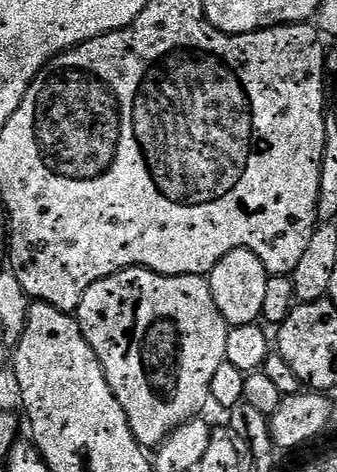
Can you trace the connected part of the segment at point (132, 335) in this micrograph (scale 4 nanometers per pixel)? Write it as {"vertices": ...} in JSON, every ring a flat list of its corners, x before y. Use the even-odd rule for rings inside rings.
{"vertices":[[133,266,131,270,121,270,96,284,92,284,88,288,88,292,84,292,84,300,80,300,76,317,80,328,84,332,84,340,88,340,88,344,92,344,92,352,96,352,96,356,104,368,104,376,116,396,116,400,120,400,120,408,124,408,124,412,130,421,132,432,143,448,161,446,172,431,180,428,186,422,191,422,192,419,199,417,203,413,202,409,208,406,210,402,212,376,216,372,216,368,220,368,220,364,226,361,228,332,230,331,230,326,224,320,220,308,216,308,216,300,212,300,210,283,205,277,196,274,192,276,164,276,151,270,142,270,139,266]]}

